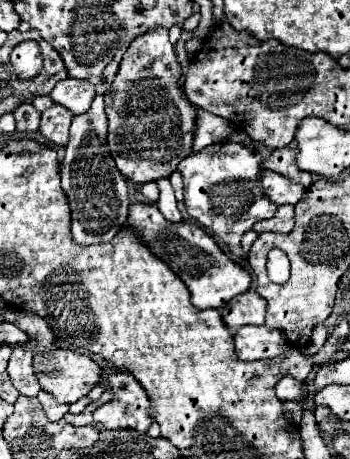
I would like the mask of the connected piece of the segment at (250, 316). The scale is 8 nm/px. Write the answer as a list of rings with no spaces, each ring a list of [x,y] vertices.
[[[247,290],[245,294],[233,298],[233,302],[229,302],[229,306],[221,308],[223,322],[227,324],[227,328],[231,332],[235,332],[243,324],[259,326],[265,322],[265,304],[267,302],[257,292]]]

